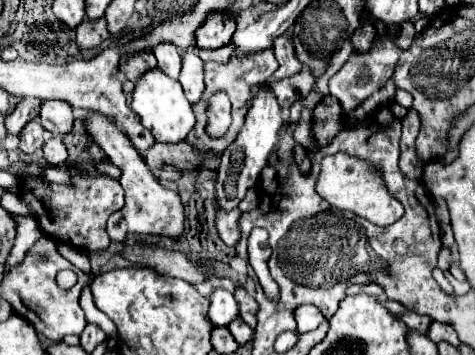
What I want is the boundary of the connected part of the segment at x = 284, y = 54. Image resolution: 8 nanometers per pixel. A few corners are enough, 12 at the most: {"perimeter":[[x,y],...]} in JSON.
{"perimeter":[[286,36],[276,38],[274,56],[278,70],[274,80],[302,70],[294,46]]}

